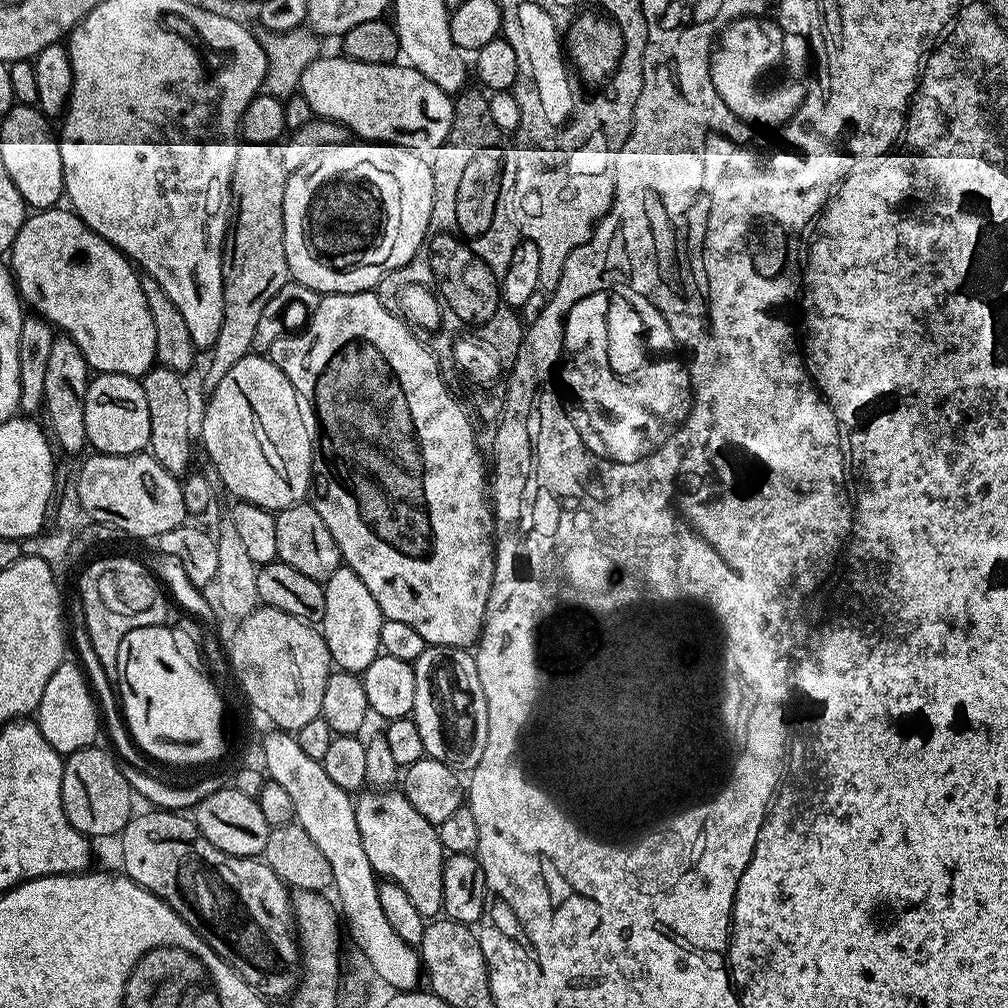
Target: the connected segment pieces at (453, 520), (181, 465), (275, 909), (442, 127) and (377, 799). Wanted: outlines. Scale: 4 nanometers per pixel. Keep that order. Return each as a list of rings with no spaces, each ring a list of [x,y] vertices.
[[[375,291],[321,295],[320,304],[308,317],[307,324],[295,334],[285,334],[272,343],[270,359],[276,363],[278,370],[282,370],[282,374],[286,374],[286,378],[290,378],[297,396],[300,397],[302,418],[307,420],[308,429],[312,431],[314,447],[310,502],[314,510],[318,510],[322,522],[326,522],[330,534],[334,534],[341,561],[352,568],[354,574],[362,578],[362,582],[366,582],[366,590],[374,594],[374,602],[378,602],[380,613],[385,620],[406,622],[406,626],[414,626],[414,630],[422,634],[425,645],[468,650],[479,641],[480,631],[484,629],[484,615],[492,593],[496,569],[494,508],[490,503],[490,480],[486,472],[484,476],[484,460],[480,457],[483,456],[482,450],[476,444],[469,413],[464,413],[463,406],[448,393],[431,350],[415,336],[417,333],[395,311],[392,313],[386,306],[388,304],[379,296],[380,301],[376,295]]]
[[[154,366],[150,371],[145,372],[142,377],[146,406],[150,410],[150,442],[147,451],[171,476],[177,478],[189,475],[190,468],[188,466],[192,460],[192,436],[194,440],[194,430],[193,427],[192,430],[190,428],[190,400],[188,398],[188,388],[184,385],[184,379],[185,377],[181,373],[161,366]]]
[[[151,810],[142,813],[140,816],[133,816],[127,826],[124,827],[124,831],[119,833],[118,836],[118,841],[120,840],[120,860],[124,863],[124,868],[122,868],[123,875],[130,877],[134,883],[142,886],[150,894],[154,894],[162,902],[166,902],[166,906],[170,906],[170,910],[174,910],[174,914],[178,914],[178,918],[182,918],[182,922],[186,922],[186,926],[193,928],[207,942],[210,950],[214,950],[214,954],[218,954],[224,959],[255,992],[259,992],[265,998],[273,998],[272,996],[291,997],[296,990],[297,984],[300,983],[302,961],[300,959],[300,946],[294,935],[292,896],[290,895],[288,885],[280,881],[278,874],[274,874],[274,870],[270,870],[270,866],[264,863],[263,859],[250,856],[231,856],[222,850],[218,850],[218,846],[210,843],[197,830],[195,819],[188,817],[187,820],[186,816],[179,811],[163,810]]]
[[[343,54],[337,56],[321,55],[306,70],[300,79],[299,95],[310,102],[313,113],[326,120],[337,120],[345,124],[349,133],[356,132],[361,141],[379,142],[382,144],[401,144],[413,150],[433,150],[450,134],[453,118],[453,97],[434,86],[430,78],[418,74],[418,70],[408,67],[407,63],[367,64],[349,60]]]
[[[364,790],[354,803],[362,847],[377,877],[402,886],[418,914],[425,918],[439,917],[444,906],[442,874],[446,853],[437,825],[422,818],[400,790]]]

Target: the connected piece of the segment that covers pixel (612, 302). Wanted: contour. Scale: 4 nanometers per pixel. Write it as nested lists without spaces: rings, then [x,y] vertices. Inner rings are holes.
[[[608,290],[595,292],[574,302],[574,306],[568,311],[568,317],[564,319],[562,383],[576,388],[576,392],[580,392],[580,400],[584,400],[584,404],[588,404],[588,412],[592,412],[592,420],[596,420],[596,428],[600,428],[600,436],[604,436],[604,444],[608,444],[608,452],[612,452],[612,456],[620,456],[620,460],[636,460],[636,456],[648,456],[650,449],[656,448],[656,444],[660,444],[660,440],[664,440],[664,436],[670,436],[668,428],[672,428],[672,424],[676,424],[676,420],[680,420],[680,417],[688,416],[688,412],[692,408],[692,379],[688,373],[688,365],[678,351],[674,334],[670,330],[666,318],[662,318],[660,312],[647,311],[624,312],[623,306],[616,304],[615,294]]]

